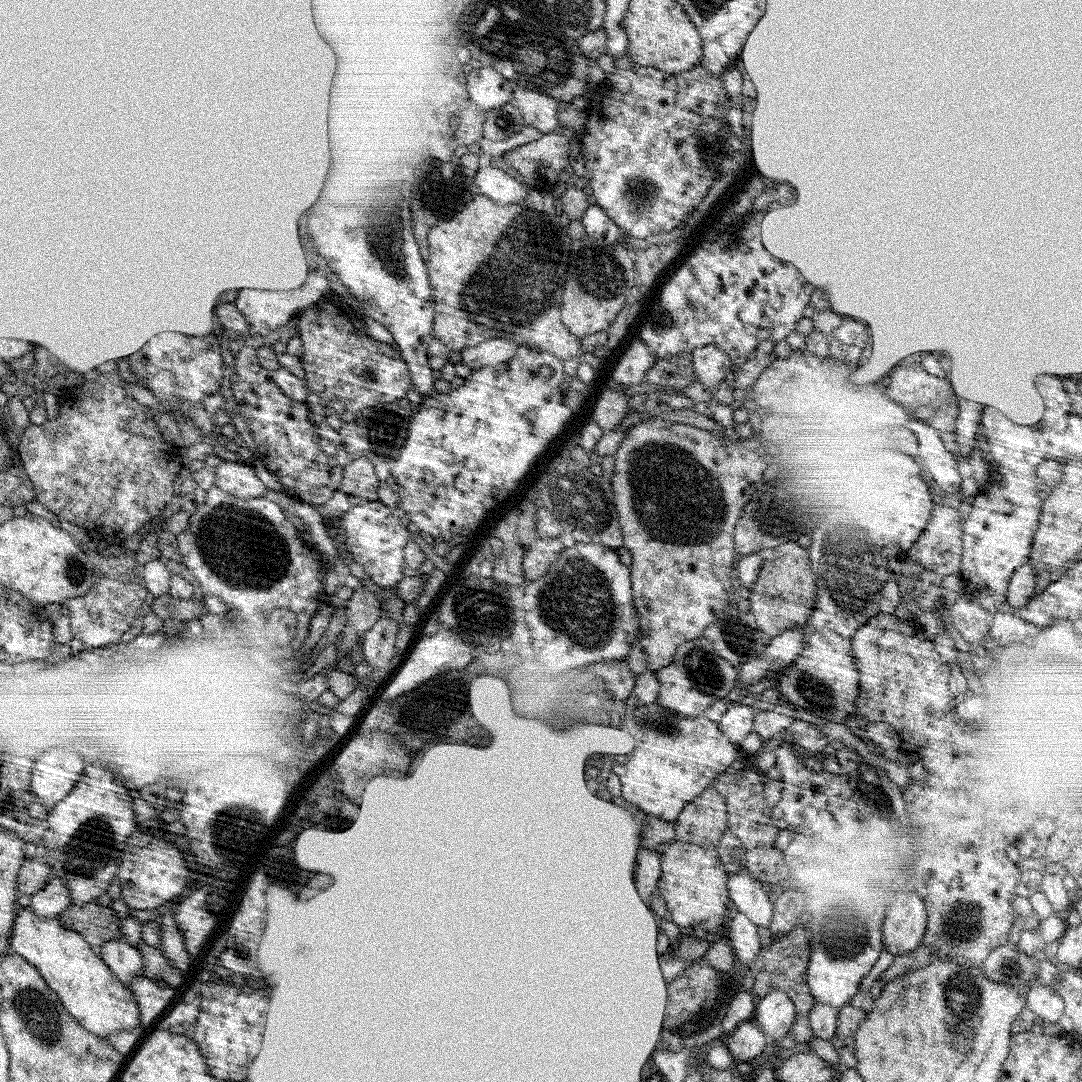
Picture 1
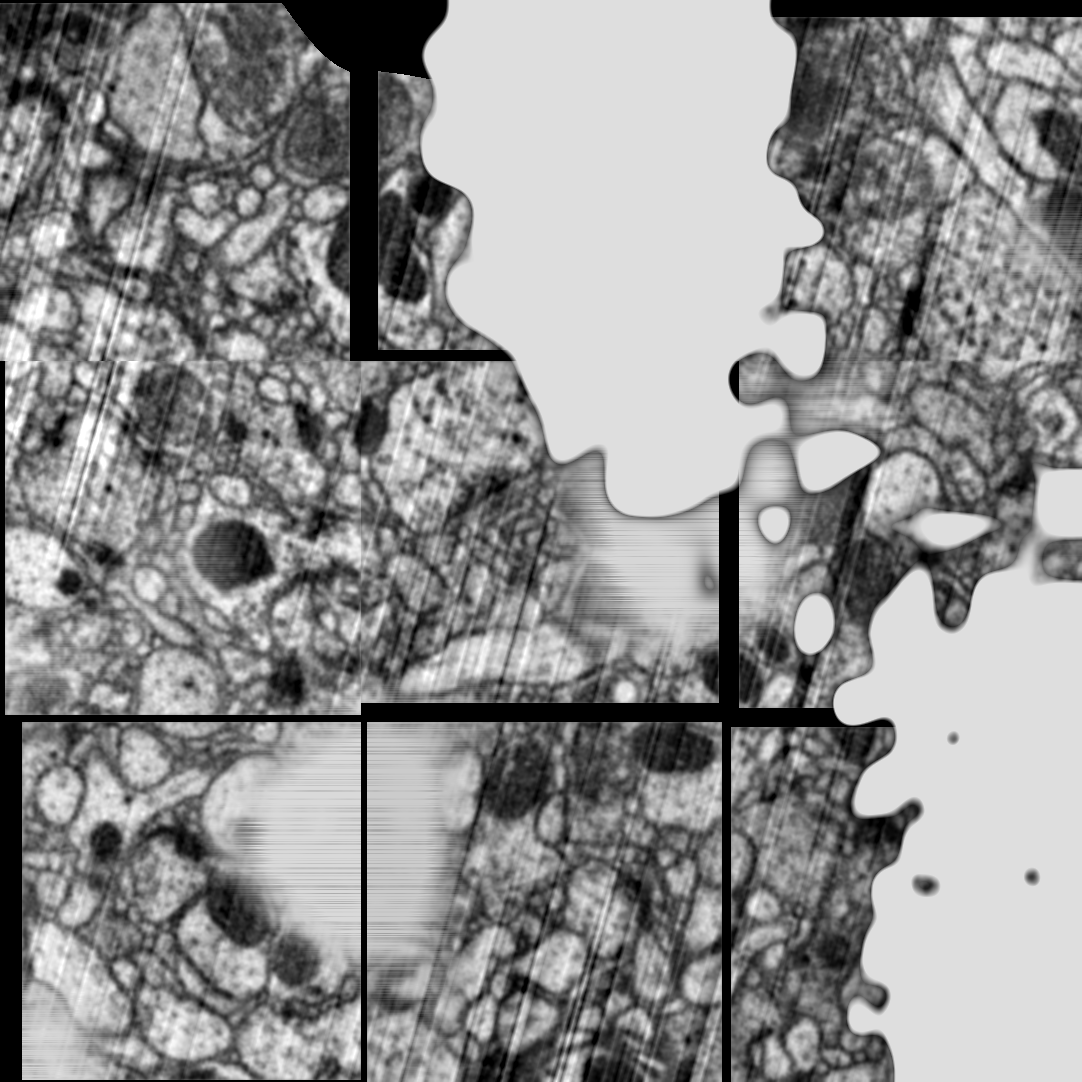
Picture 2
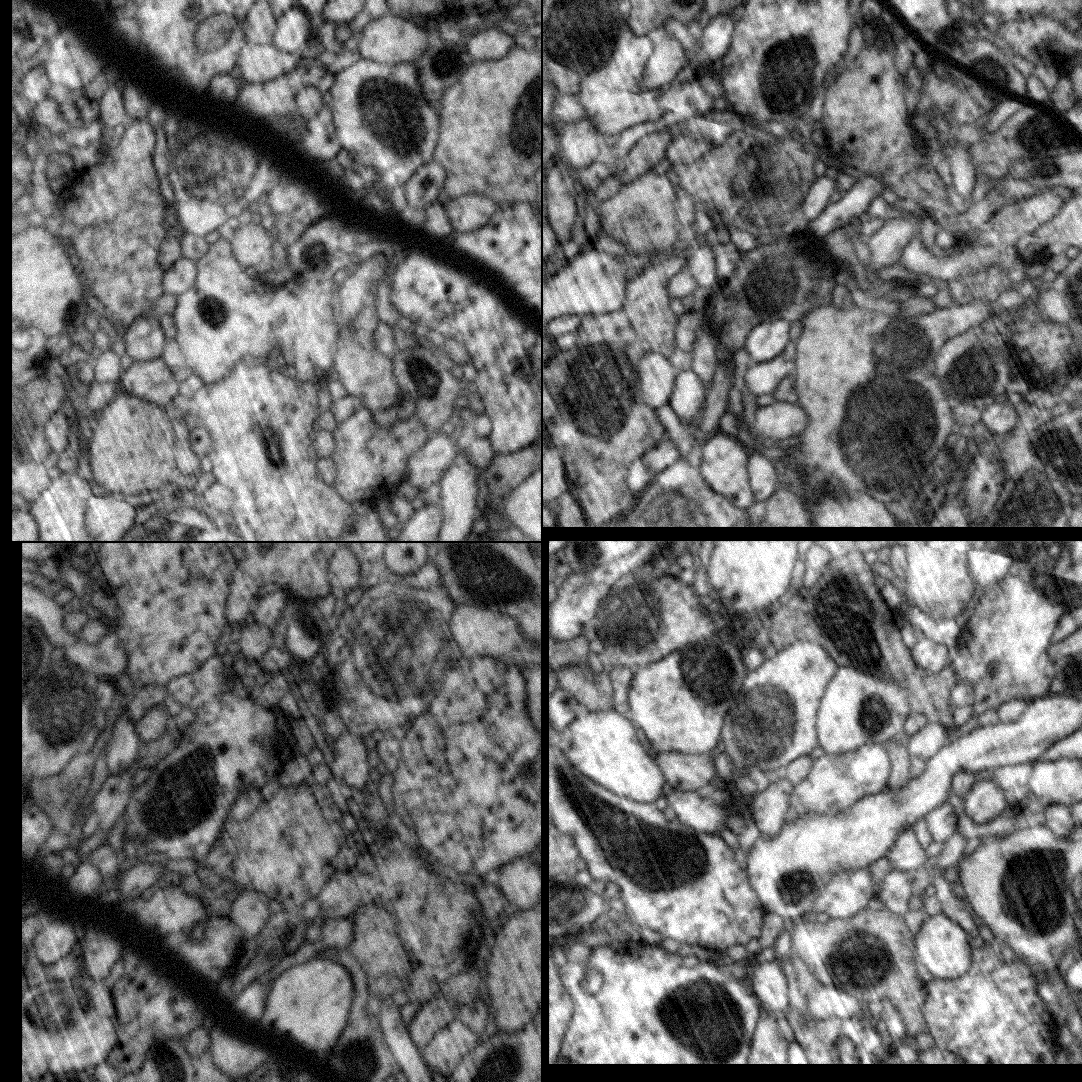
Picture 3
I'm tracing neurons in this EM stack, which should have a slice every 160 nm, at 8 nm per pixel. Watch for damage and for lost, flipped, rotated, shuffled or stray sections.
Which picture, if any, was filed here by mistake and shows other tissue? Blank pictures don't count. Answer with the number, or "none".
none

